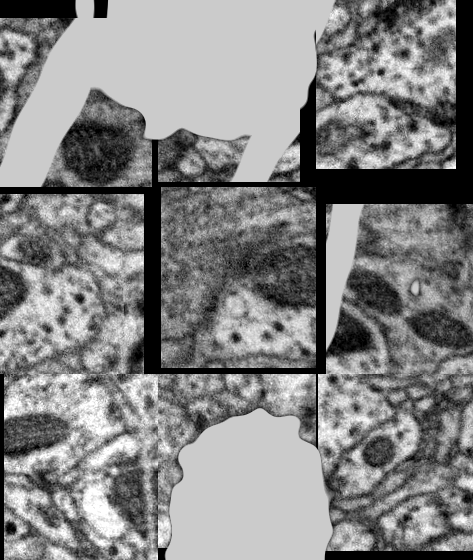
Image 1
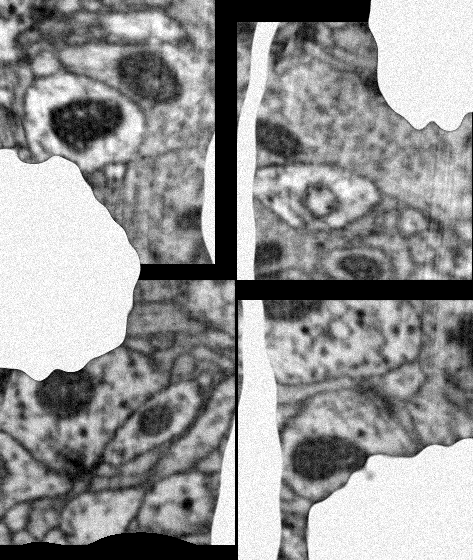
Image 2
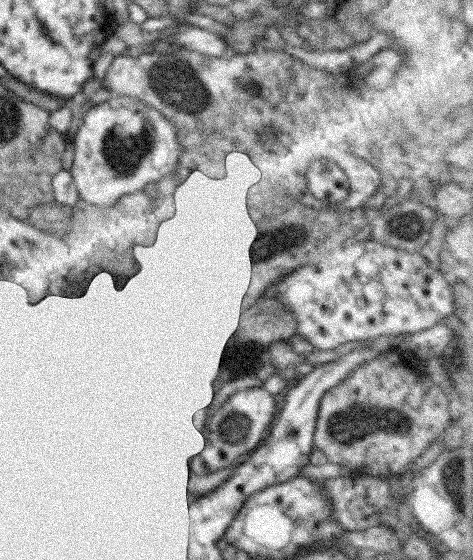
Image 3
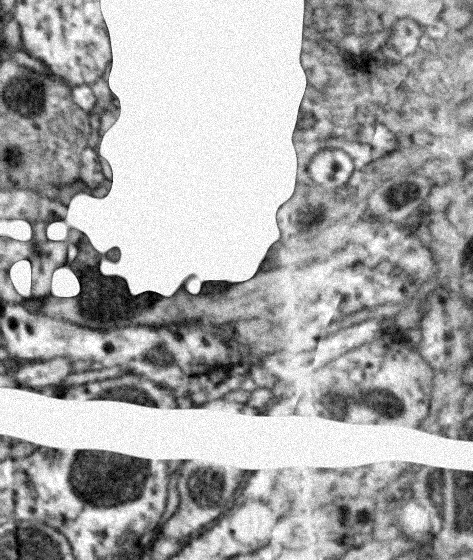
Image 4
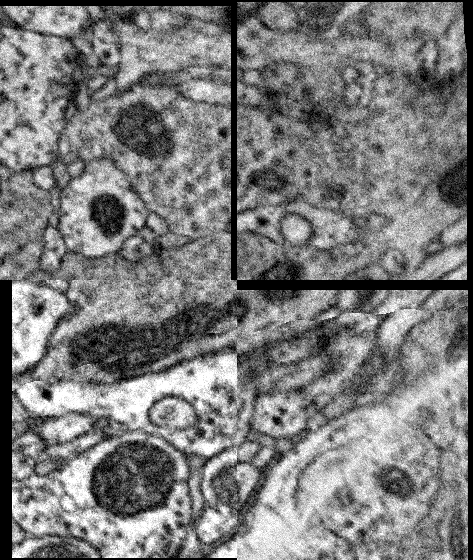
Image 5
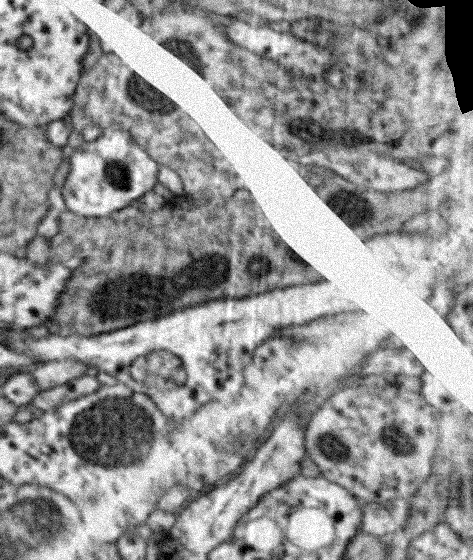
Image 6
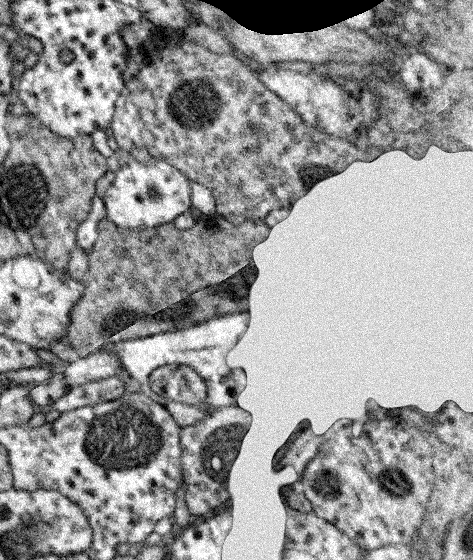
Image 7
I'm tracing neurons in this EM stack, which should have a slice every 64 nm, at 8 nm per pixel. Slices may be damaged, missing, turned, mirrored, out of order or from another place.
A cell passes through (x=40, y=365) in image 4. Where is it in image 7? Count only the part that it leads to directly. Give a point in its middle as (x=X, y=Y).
(x=97, y=366)

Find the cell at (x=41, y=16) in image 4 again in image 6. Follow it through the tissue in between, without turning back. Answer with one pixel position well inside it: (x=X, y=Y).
(x=38, y=85)

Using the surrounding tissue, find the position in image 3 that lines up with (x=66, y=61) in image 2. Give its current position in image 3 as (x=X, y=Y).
(x=123, y=78)

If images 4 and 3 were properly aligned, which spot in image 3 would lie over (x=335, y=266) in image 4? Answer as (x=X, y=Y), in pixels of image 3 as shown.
(x=359, y=263)

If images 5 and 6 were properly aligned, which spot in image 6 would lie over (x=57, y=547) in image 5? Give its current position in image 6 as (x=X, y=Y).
(x=36, y=493)

